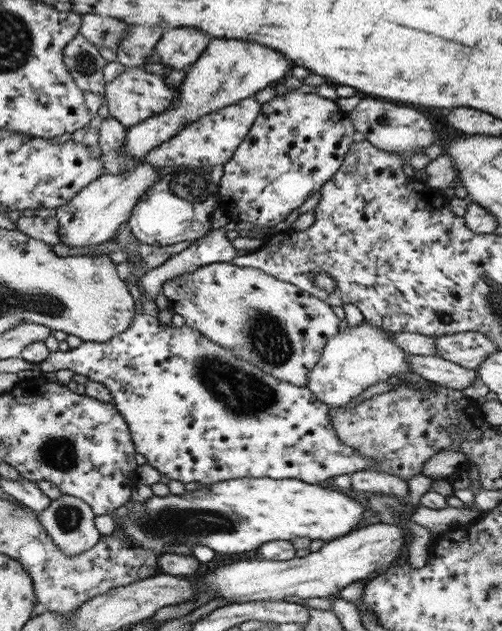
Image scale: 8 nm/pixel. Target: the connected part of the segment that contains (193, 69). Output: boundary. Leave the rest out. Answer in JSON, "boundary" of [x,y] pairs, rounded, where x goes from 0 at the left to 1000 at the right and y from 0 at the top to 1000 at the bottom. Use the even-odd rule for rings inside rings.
{"boundary":[[[422,60],[398,90],[371,108],[367,125],[355,135],[355,157],[327,176],[267,200],[255,200],[247,209],[243,236],[263,252],[283,257],[285,247],[295,244],[301,235],[335,222],[382,192],[494,155],[534,136],[538,130],[558,130],[570,117],[578,116],[574,111],[578,111],[578,98],[558,82],[546,82],[542,76],[518,73],[510,67]]]}

